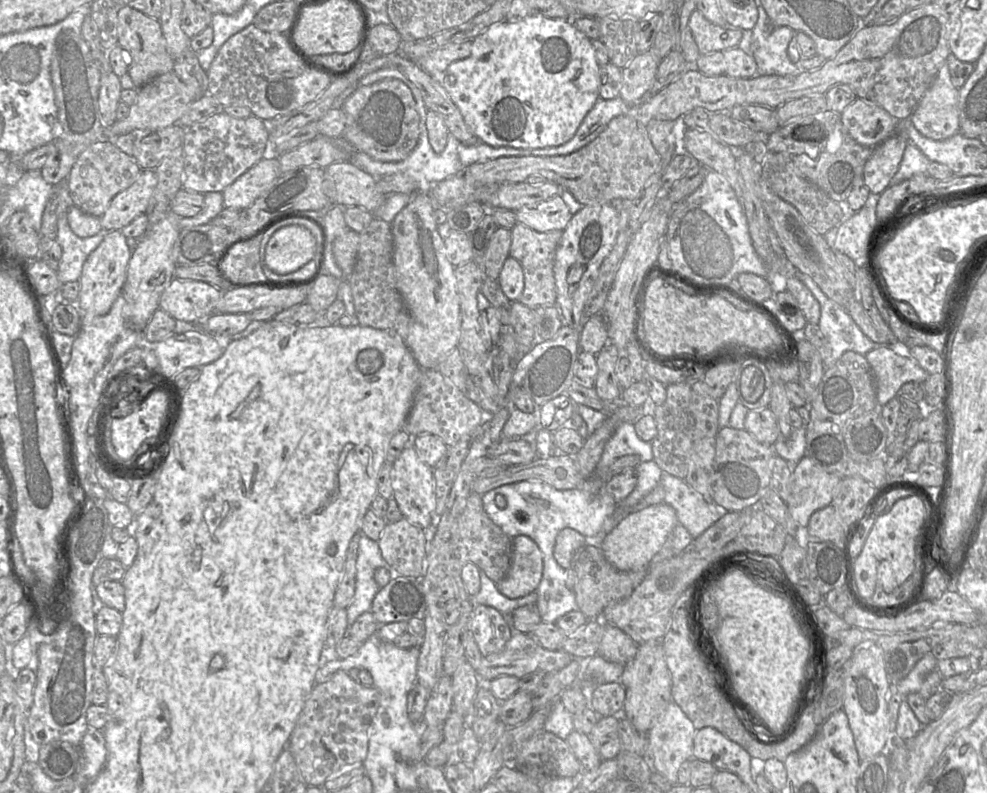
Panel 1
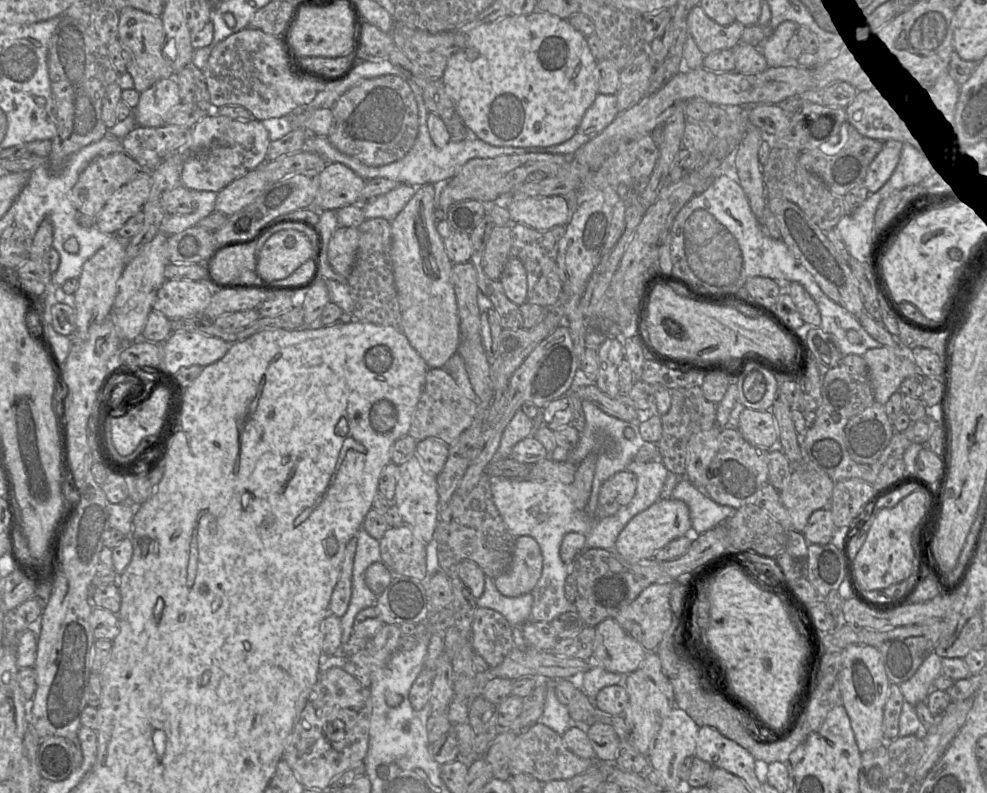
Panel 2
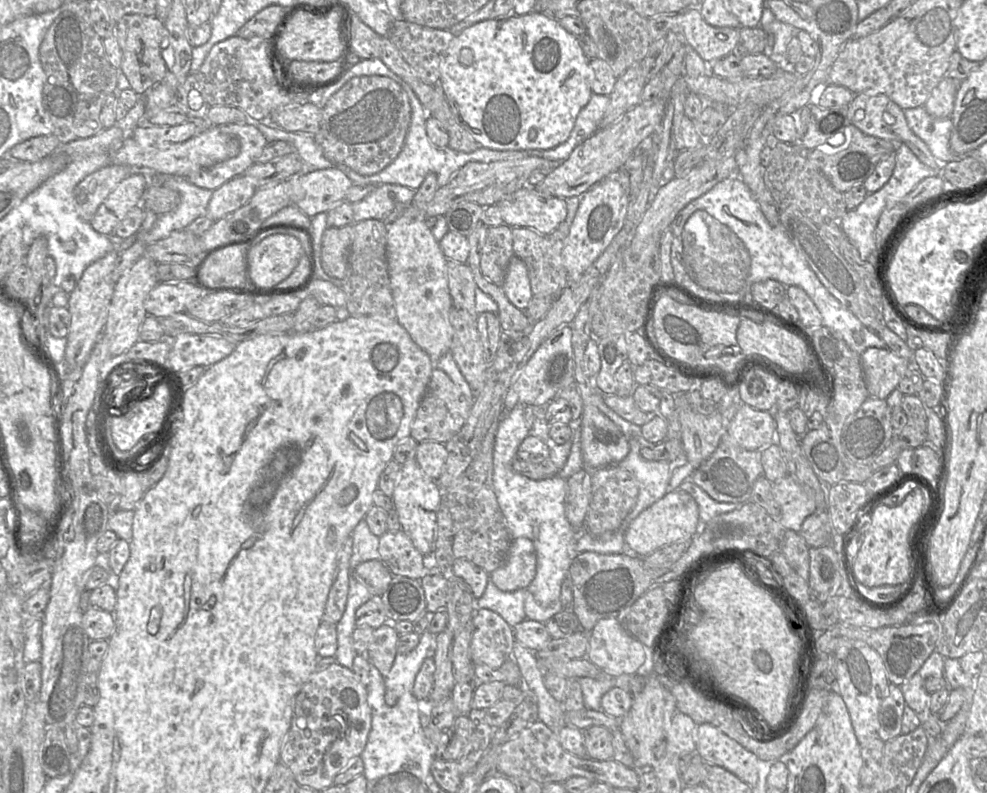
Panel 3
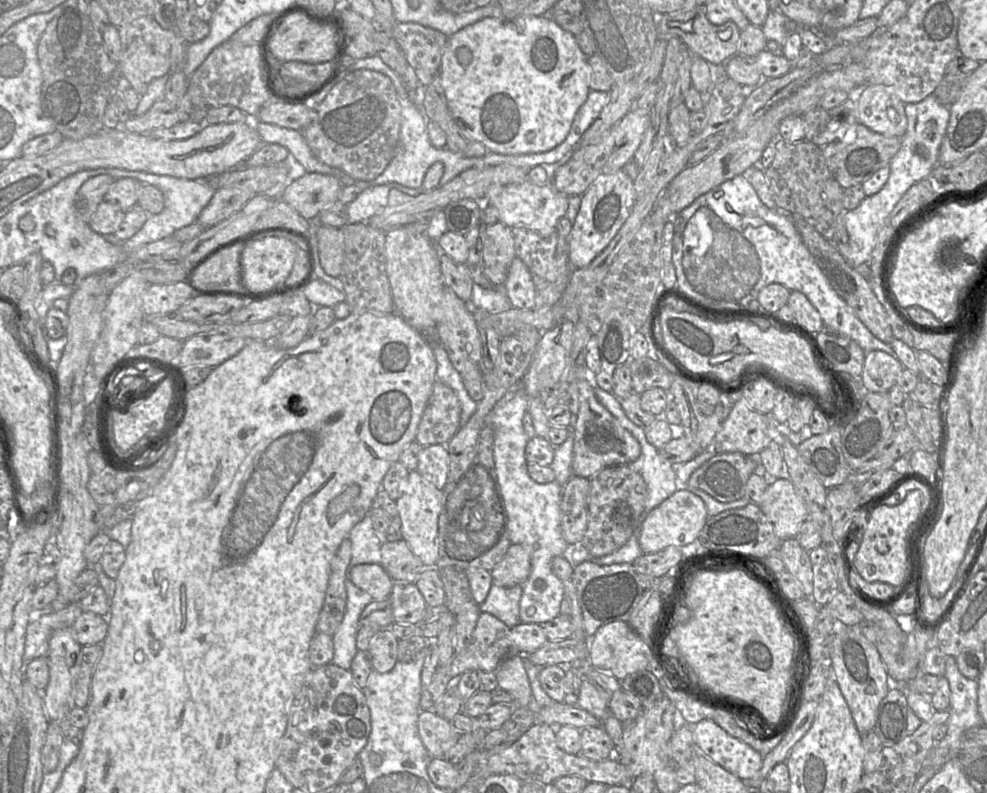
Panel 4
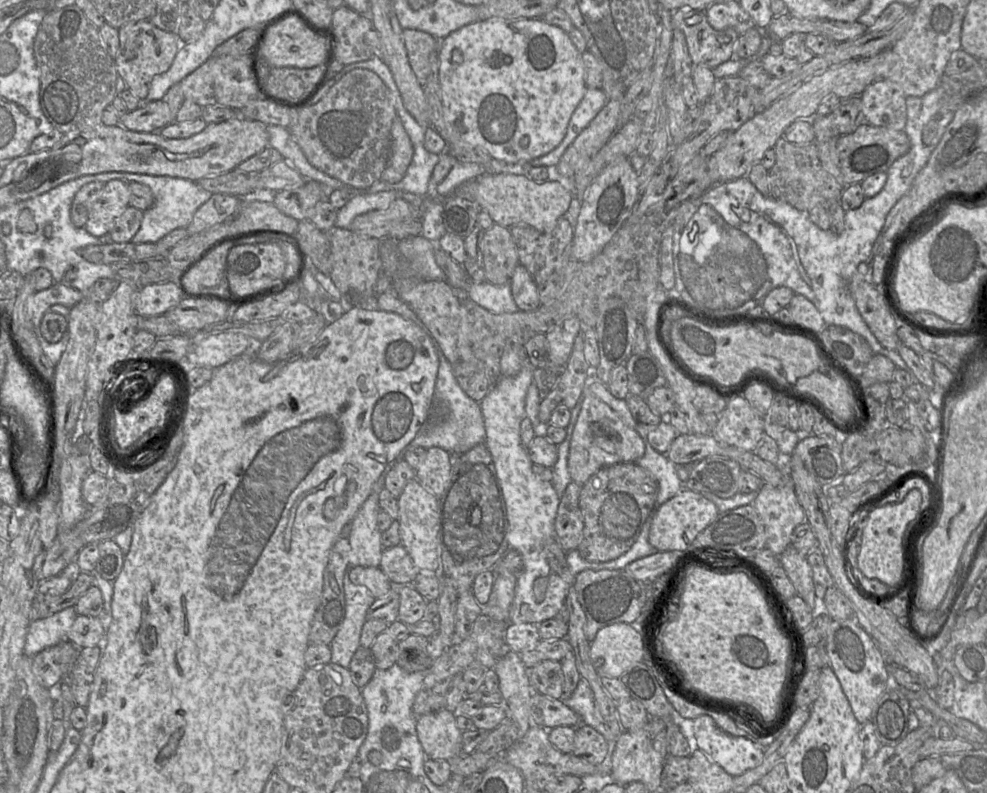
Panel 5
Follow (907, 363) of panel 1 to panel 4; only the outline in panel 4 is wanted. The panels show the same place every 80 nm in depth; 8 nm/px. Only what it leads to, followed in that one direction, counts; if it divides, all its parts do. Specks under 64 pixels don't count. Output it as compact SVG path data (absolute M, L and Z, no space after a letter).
M884 351L866 353L861 373L864 392L888 392L897 383L903 369L898 358Z

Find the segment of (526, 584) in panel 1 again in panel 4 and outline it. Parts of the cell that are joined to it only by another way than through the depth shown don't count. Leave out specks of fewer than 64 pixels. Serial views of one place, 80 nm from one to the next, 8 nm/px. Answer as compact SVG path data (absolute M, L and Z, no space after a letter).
M511 543L505 556L490 571L493 582L501 587L521 585L531 571L531 554L527 546Z

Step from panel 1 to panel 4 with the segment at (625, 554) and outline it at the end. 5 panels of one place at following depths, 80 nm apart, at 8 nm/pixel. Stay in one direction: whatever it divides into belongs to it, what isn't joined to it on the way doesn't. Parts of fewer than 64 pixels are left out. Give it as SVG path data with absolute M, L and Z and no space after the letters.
M677 489L669 498L654 508L640 525L639 546L643 554L659 552L669 546L686 547L699 536L707 520L702 499L685 489Z

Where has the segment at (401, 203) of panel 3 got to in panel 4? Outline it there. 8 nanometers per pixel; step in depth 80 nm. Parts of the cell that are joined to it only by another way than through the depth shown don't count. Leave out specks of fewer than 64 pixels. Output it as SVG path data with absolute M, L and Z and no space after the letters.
M398 183L371 186L356 197L347 205L348 224L366 222L380 209L388 204L388 195L391 189L396 189L404 194L416 196L419 189L408 188Z

